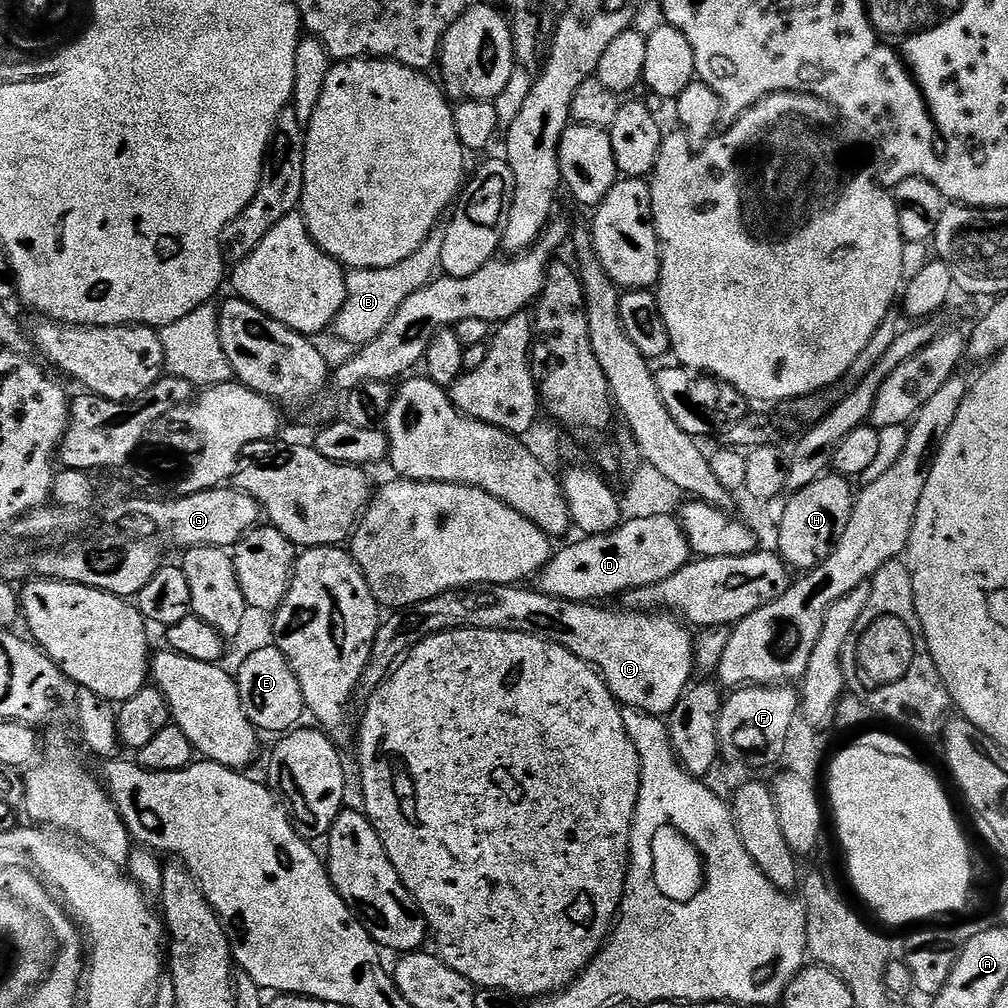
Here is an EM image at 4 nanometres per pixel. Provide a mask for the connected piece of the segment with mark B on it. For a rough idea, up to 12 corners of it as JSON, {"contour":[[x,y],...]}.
{"contour":[[448,220],[406,262],[349,271],[334,332],[366,345],[437,279]]}

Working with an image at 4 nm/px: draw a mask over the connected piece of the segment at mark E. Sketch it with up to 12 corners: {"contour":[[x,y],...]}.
{"contour":[[274,646],[254,649],[234,679],[261,733],[306,716],[302,686]]}

